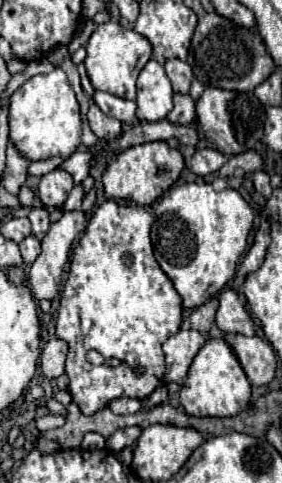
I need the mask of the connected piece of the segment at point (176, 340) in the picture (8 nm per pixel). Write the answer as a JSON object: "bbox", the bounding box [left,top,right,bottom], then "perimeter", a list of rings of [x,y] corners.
{"bbox":[163,329,205,383],"perimeter":[[[181,329],[175,335],[171,335],[163,343],[165,361],[167,361],[167,371],[165,371],[163,381],[165,383],[183,381],[187,377],[187,371],[189,371],[193,357],[203,347],[203,343],[205,343],[205,337],[193,329]]]}

